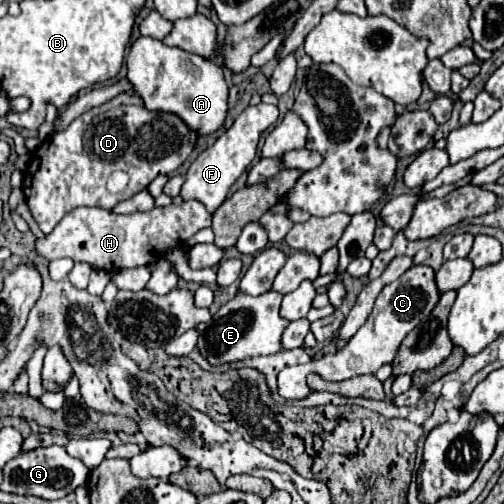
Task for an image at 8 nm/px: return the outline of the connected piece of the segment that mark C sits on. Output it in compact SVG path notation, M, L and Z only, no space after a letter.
M413 265L409 271L401 275L401 279L389 283L381 291L369 319L347 341L347 347L343 347L343 351L311 359L305 365L285 367L277 377L279 395L283 395L285 399L303 399L309 393L309 387L305 387L305 377L309 373L317 373L327 381L343 381L355 375L375 373L381 365L393 361L401 341L407 337L407 333L411 333L417 327L421 319L425 319L433 311L439 297L441 297L441 291L435 285L435 271L429 265Z

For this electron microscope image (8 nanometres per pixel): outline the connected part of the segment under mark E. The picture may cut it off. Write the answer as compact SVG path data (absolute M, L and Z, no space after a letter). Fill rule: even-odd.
M267 291L263 295L251 297L245 293L237 293L231 301L227 301L209 323L201 323L199 329L199 351L201 355L213 363L231 363L231 361L241 361L247 357L255 357L255 355L271 355L281 351L281 335L285 331L285 327L289 325L287 319L283 319L279 315L279 307L281 307L281 299L283 295L279 295L277 291Z

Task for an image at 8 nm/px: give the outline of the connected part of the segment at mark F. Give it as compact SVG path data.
M259 103L255 107L247 107L235 119L235 123L211 147L207 147L191 163L191 167L187 171L187 181L183 183L183 189L181 189L181 197L185 201L197 199L197 201L201 201L207 207L209 213L213 213L225 201L231 185L243 175L243 171L255 159L255 155L257 155L257 143L261 139L261 133L265 129L269 129L277 119L279 119L279 109L275 105Z

